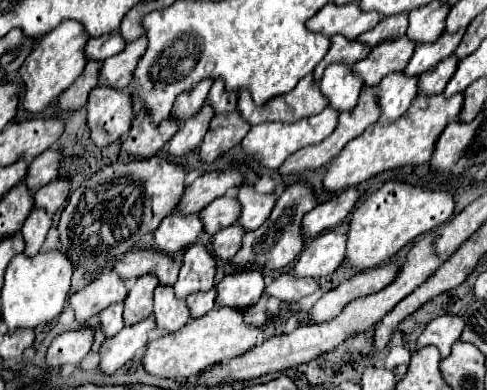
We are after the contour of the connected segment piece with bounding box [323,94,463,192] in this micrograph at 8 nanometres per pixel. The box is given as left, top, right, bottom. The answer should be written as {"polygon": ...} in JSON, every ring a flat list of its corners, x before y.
{"polygon":[[443,94,437,96,417,96,411,104,411,108,397,118,393,124,381,124,375,122,369,126,361,136,351,140,339,154,329,162,327,174,323,178,323,190,325,192,339,192,349,186,357,186,361,182,367,182,369,178,385,172,395,170,403,166,421,166,431,160,433,146,443,132,443,128,457,120,457,114,463,106,463,94,455,94,453,98,445,98]]}

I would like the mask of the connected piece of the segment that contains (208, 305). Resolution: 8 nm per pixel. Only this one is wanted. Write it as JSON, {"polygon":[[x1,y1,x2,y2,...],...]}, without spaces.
{"polygon":[[215,290,197,292,197,294,187,296,187,306,189,306,191,318,201,318,201,316,205,316,209,310,215,308]]}

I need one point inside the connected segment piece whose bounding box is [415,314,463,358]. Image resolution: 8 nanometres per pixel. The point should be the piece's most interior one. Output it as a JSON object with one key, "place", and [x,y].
{"place":[444,331]}

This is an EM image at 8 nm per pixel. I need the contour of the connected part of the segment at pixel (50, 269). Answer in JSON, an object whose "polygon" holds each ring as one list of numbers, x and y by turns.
{"polygon":[[51,250,33,258,27,258,25,254,15,256,5,272,5,284,1,292,1,316,7,332,23,328,37,330,39,326,51,324,63,312,63,304,71,286,71,274,73,266,61,250]]}

